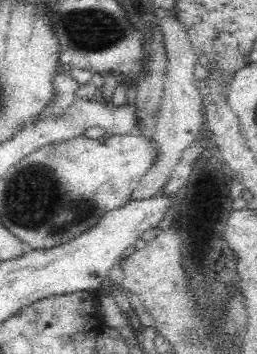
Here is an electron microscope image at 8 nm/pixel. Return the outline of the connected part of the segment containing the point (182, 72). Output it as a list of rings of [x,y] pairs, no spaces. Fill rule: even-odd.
[[[176,17],[160,19],[159,27],[162,31],[165,52],[167,52],[167,65],[162,104],[157,117],[158,124],[152,133],[157,157],[153,159],[147,173],[141,176],[139,185],[133,190],[131,200],[149,199],[159,194],[179,163],[181,154],[197,139],[201,129],[205,128],[202,99],[194,71],[197,54],[191,47],[187,32]]]

